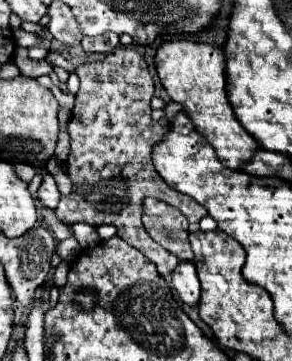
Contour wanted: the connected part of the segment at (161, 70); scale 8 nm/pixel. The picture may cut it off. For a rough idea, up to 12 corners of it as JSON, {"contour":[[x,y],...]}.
{"contour":[[176,39],[156,73],[218,159],[240,169],[258,143],[234,117],[224,51]]}

